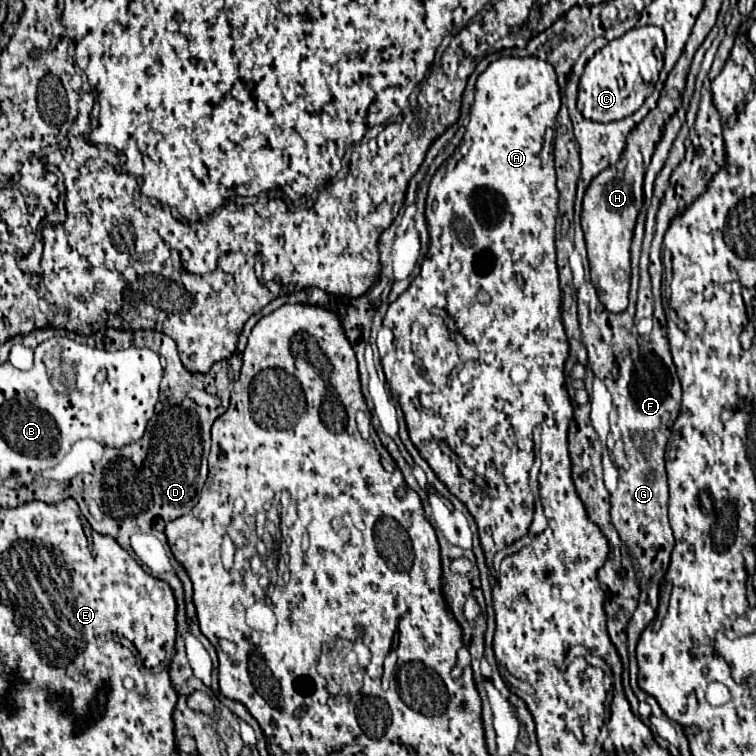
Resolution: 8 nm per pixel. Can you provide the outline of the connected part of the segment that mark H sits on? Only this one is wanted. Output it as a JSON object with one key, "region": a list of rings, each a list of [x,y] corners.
{"region":[[[646,117],[628,135],[626,149],[620,163],[610,165],[592,179],[582,201],[582,231],[590,261],[590,279],[596,293],[608,311],[620,313],[628,307],[630,291],[630,241],[636,223],[636,215],[642,207],[642,181],[651,161],[656,143],[662,135],[662,123],[654,123]]]}

